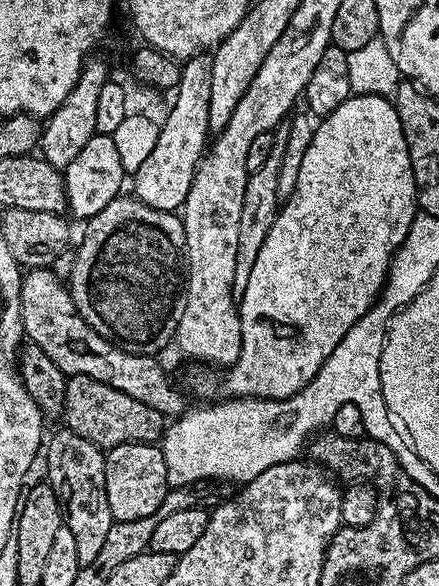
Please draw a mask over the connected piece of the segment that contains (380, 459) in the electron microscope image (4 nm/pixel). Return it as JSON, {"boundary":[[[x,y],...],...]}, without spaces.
{"boundary":[[[332,430],[315,437],[306,448],[307,455],[313,463],[319,464],[331,475],[343,483],[365,482],[372,485],[376,492],[384,492],[388,500],[400,500],[400,504],[408,504],[408,496],[416,496],[416,488],[408,484],[410,476],[402,470],[401,464],[394,457],[394,452],[385,443],[378,440],[346,439]]]}

